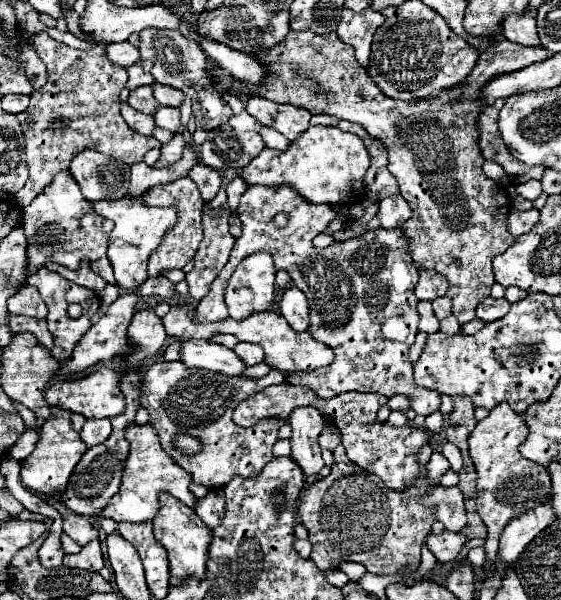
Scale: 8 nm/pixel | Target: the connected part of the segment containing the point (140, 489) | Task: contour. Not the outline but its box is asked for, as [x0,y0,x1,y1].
[97,422,197,522]

